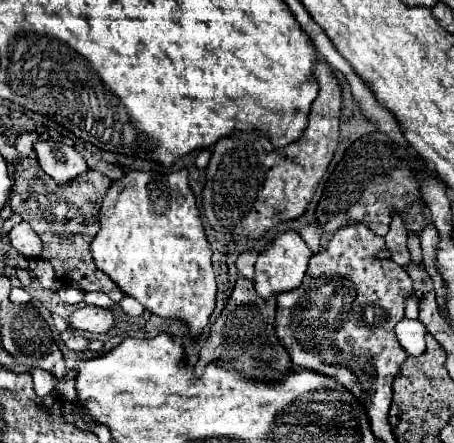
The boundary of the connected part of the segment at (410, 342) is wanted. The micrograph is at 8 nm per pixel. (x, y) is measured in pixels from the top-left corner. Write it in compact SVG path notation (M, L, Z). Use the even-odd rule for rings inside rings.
M402 319L402 321L396 323L394 331L396 331L396 337L400 341L400 347L408 355L416 357L416 355L424 353L424 349L426 349L426 345L424 345L426 329L418 319Z

